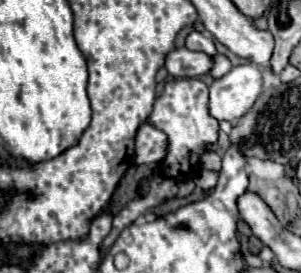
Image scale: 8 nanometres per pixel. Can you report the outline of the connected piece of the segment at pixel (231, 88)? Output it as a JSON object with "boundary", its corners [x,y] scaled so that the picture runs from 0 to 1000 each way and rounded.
{"boundary":[[[844,234],[771,249],[751,278],[698,315],[698,418],[718,440],[784,447],[831,403],[857,344],[877,330],[877,278]]]}

